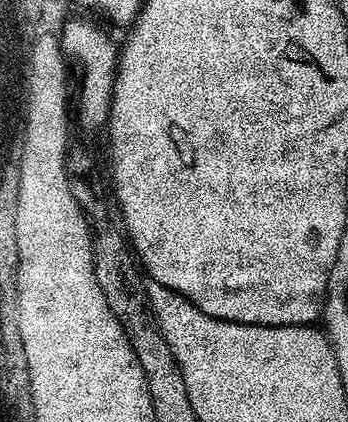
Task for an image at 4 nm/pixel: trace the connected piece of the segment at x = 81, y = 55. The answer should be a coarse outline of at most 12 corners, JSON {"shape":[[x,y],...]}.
{"shape":[[74,17],[63,23],[62,52],[78,64],[77,124],[110,119],[119,42]]}

